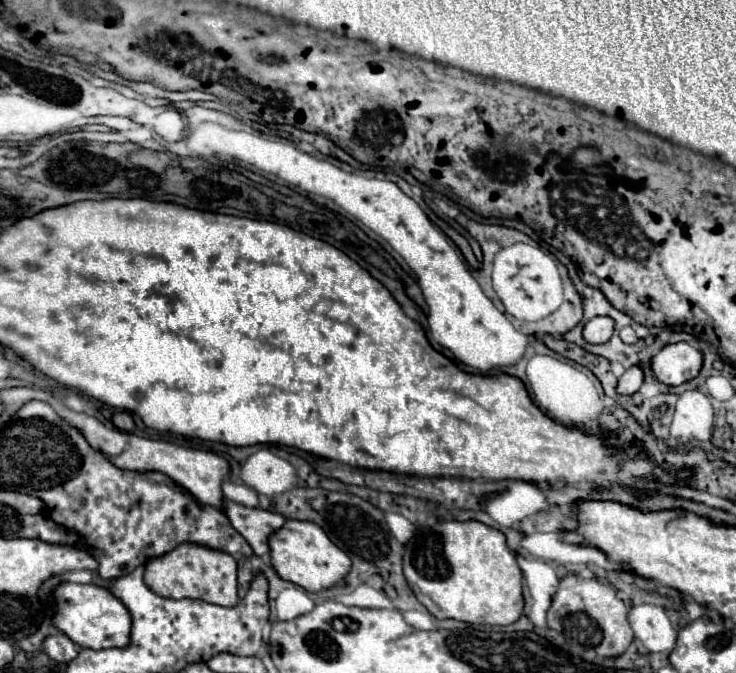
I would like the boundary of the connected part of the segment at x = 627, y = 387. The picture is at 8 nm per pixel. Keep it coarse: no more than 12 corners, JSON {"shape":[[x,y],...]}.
{"shape":[[631,366],[617,392],[635,394],[643,384],[641,366]]}

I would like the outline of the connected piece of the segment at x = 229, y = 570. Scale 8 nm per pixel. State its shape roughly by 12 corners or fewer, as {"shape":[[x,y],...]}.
{"shape":[[181,544],[145,568],[161,596],[237,604],[231,554]]}

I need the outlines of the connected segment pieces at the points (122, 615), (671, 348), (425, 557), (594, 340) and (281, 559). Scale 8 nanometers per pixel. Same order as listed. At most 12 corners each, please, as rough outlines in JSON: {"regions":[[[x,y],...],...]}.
{"regions":[[[65,582],[55,626],[81,648],[125,648],[127,606],[107,588]],[[687,342],[665,346],[653,374],[669,386],[693,380],[703,354]],[[439,520],[403,574],[439,620],[505,626],[523,576],[505,534]],[[597,316],[585,324],[583,338],[603,344],[613,336],[615,322]],[[313,522],[269,538],[277,574],[307,592],[351,572],[351,558]]]}

